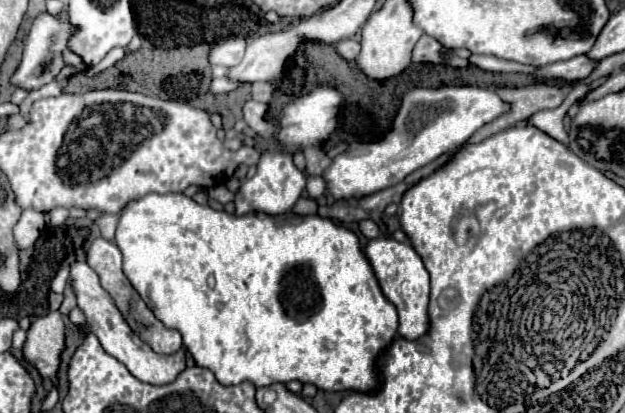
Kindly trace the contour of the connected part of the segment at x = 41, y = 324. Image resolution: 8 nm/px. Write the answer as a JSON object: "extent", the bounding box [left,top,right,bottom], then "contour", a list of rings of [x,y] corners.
{"extent":[23,311,65,387],"contour":[[[51,311],[45,317],[35,317],[27,331],[27,343],[23,347],[27,361],[31,361],[41,375],[45,375],[53,387],[57,387],[57,371],[61,365],[61,353],[65,349],[65,325],[59,311]]]}

